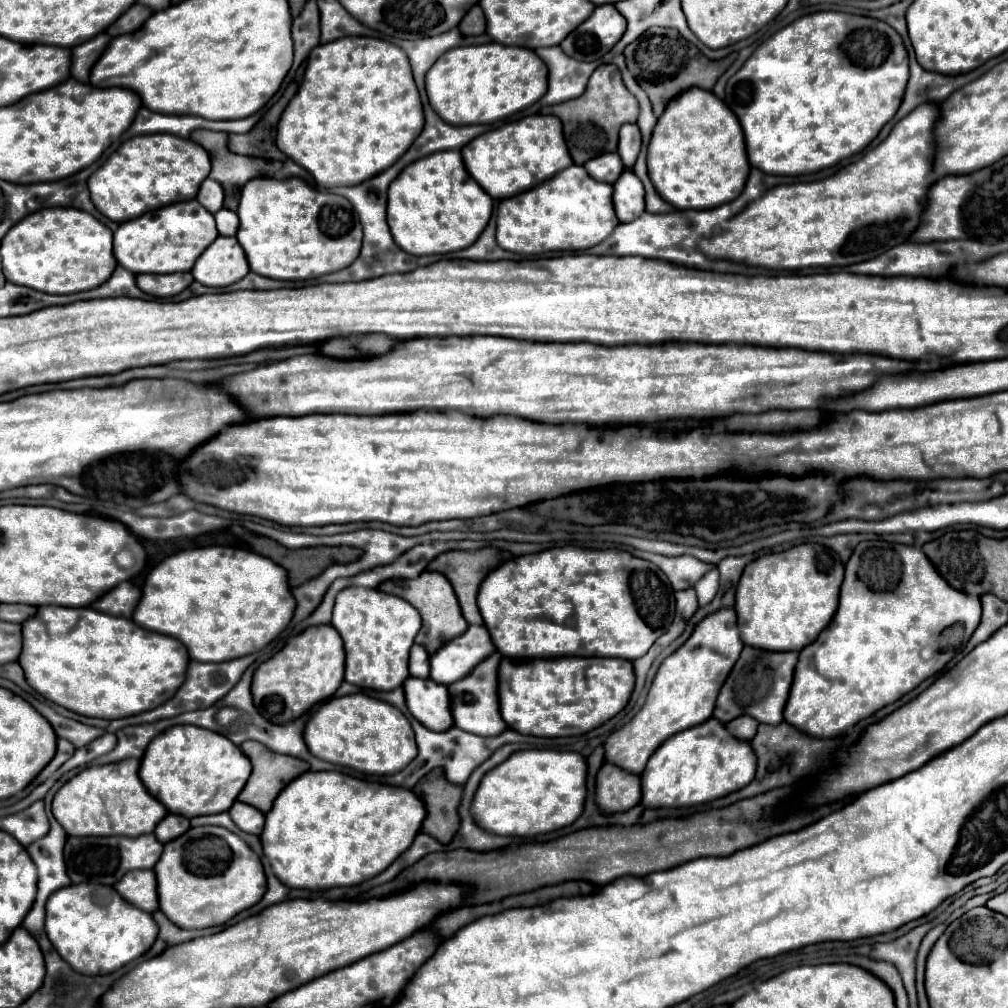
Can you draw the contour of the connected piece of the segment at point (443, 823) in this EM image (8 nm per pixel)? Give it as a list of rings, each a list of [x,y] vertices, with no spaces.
[[[433,769],[413,787],[413,793],[421,797],[427,811],[421,831],[447,845],[459,827],[457,805],[461,801],[463,787],[449,783],[441,769]]]

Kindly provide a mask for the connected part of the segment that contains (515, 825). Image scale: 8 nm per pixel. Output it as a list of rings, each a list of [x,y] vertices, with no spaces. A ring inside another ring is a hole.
[[[527,749],[513,753],[507,761],[487,771],[473,795],[471,817],[477,827],[499,837],[537,837],[571,825],[583,811],[587,765],[579,753]]]

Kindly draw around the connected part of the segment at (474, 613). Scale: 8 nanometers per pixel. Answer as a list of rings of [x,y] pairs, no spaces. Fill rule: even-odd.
[[[485,547],[485,549],[479,549],[479,551],[449,551],[449,553],[443,553],[439,557],[435,557],[427,569],[429,571],[439,571],[441,575],[445,575],[449,579],[449,583],[453,585],[455,593],[457,593],[457,599],[459,599],[459,605],[461,605],[461,611],[463,611],[463,617],[469,625],[483,625],[483,617],[477,609],[477,593],[479,593],[479,585],[481,581],[493,571],[497,569],[501,563],[505,563],[511,555],[505,553],[505,551],[499,551],[495,547]]]

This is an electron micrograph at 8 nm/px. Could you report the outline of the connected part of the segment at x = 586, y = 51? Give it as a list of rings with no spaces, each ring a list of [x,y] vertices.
[[[599,5],[587,21],[561,41],[561,49],[579,61],[601,59],[625,33],[625,19],[615,5]]]

